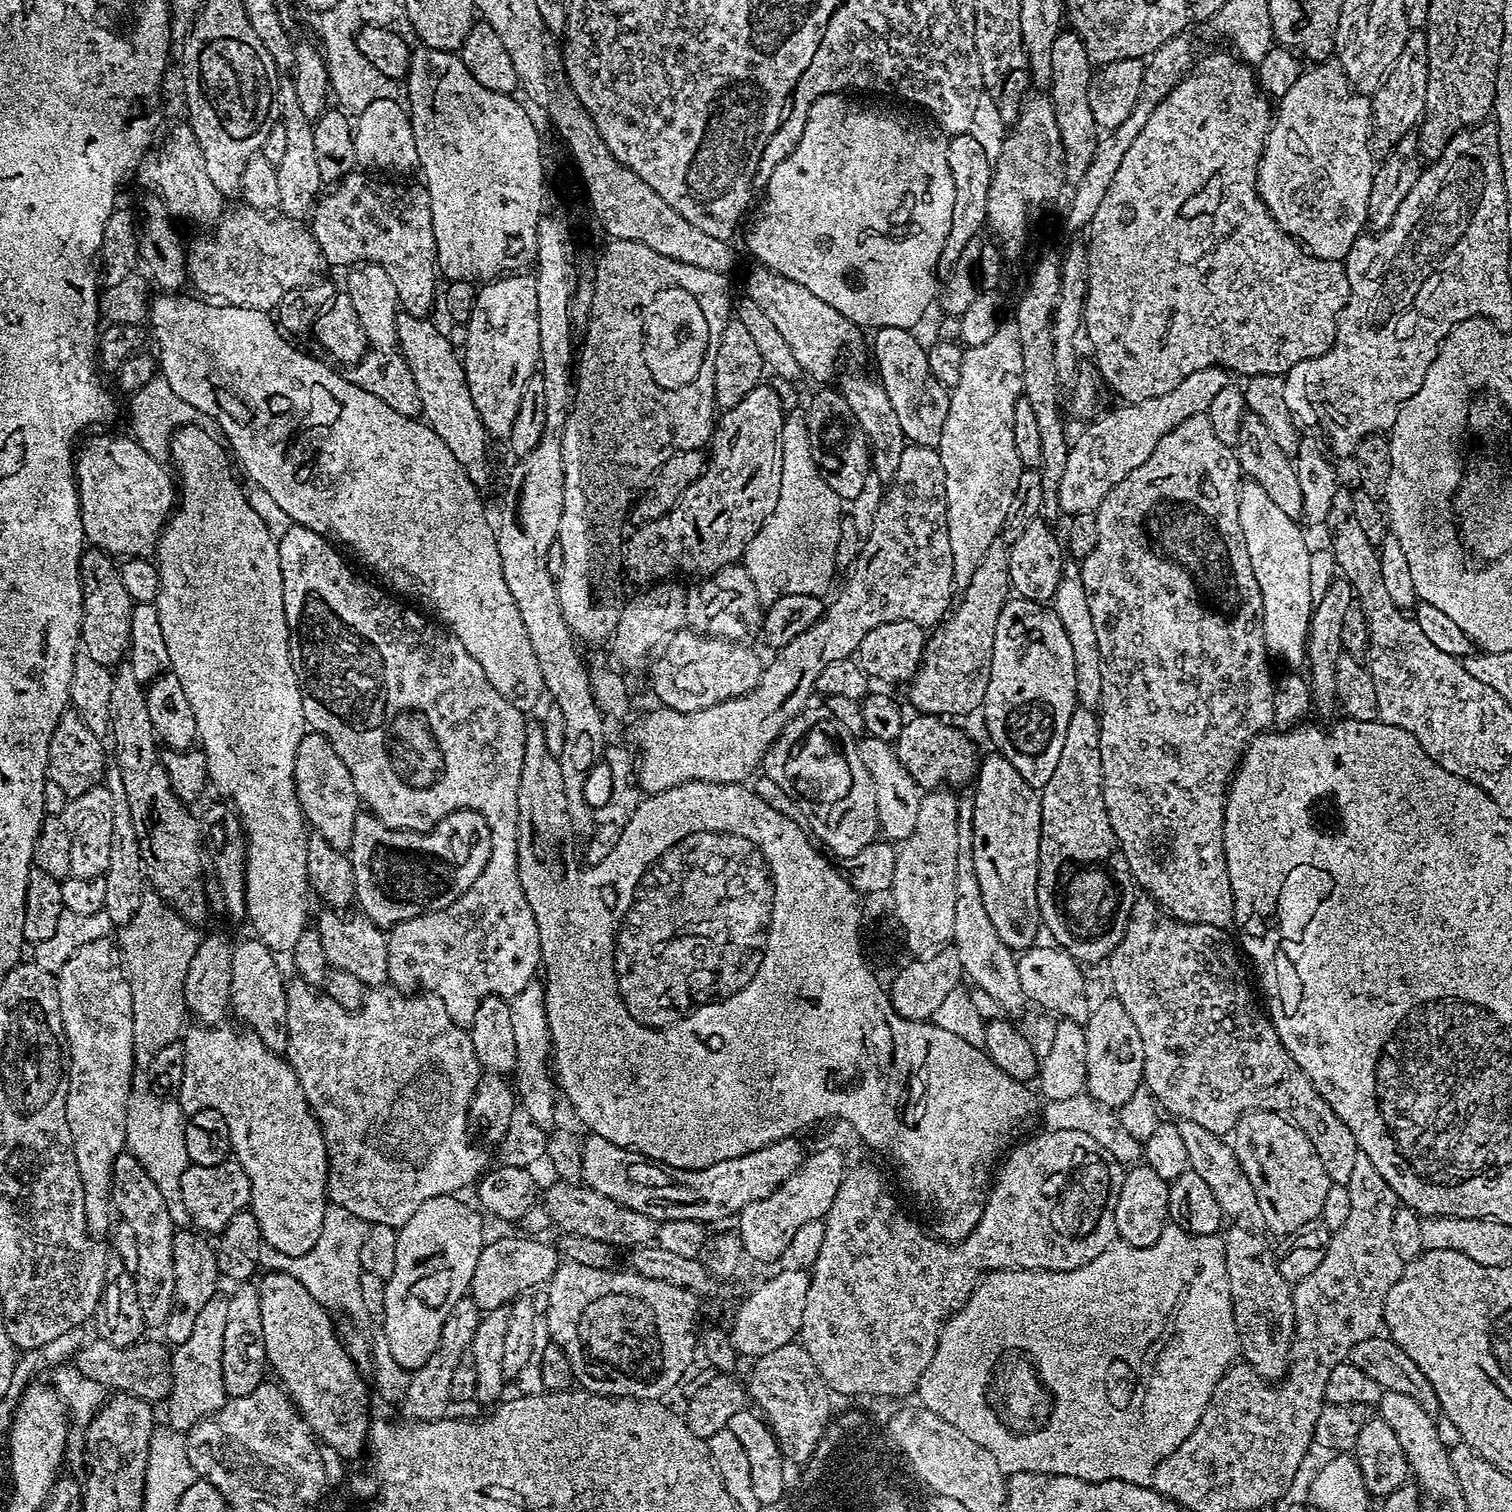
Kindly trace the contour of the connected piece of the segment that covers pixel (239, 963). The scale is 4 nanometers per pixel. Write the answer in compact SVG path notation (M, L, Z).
M259 938L244 940L232 949L230 970L230 1008L245 1020L247 1027L271 1052L287 1053L288 1050L288 990L286 979L276 965L277 953Z

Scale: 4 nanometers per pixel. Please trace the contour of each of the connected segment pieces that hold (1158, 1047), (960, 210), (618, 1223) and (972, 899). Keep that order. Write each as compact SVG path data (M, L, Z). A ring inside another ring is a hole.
M1151 898L1137 899L1136 904L1132 907L1132 917L1126 926L1126 934L1122 938L1122 942L1118 942L1112 955L1108 957L1106 967L1112 971L1112 988L1116 991L1113 992L1115 1000L1122 1002L1126 1014L1130 1014L1134 1018L1134 1026L1138 1026L1138 1034L1142 1034L1142 1046L1144 1047L1143 1087L1151 1092L1153 1099L1165 1113L1166 1111L1173 1112L1176 1115L1173 1117L1180 1120L1198 1122L1198 1126L1210 1130L1215 1136L1227 1137L1247 1112L1287 1114L1292 1123L1297 1124L1303 1130L1306 1138L1310 1138L1310 1142L1318 1150L1318 1154L1324 1160L1326 1174L1332 1179L1332 1182L1348 1185L1350 1174L1354 1171L1354 1158L1358 1151L1354 1134L1350 1134L1346 1122L1342 1122L1342 1118L1338 1118L1338 1114L1334 1114L1334 1110L1326 1102L1326 1098L1322 1098L1322 1094L1318 1094L1318 1090L1314 1090L1310 1078L1306 1078L1306 1074L1298 1066L1298 1062L1294 1062L1294 1058L1278 1038L1276 1027L1272 1025L1267 1011L1262 1007L1261 1001L1260 1004L1256 1001L1256 996L1252 993L1251 986L1248 985L1248 972L1244 969L1243 962L1240 961L1241 949L1238 947L1237 941L1233 937L1231 940L1227 936L1228 934L1225 929L1209 924L1182 924Z
M963 132L952 136L948 141L948 157L950 158L950 174L954 178L954 218L950 218L950 234L946 234L946 246L942 246L940 261L936 267L941 277L947 278L958 266L958 258L962 258L962 250L977 239L980 231L988 224L988 203L990 202L990 186L994 160L982 150L981 143Z
M552 1182L552 1185L545 1192L543 1189L542 1203L544 1209L550 1214L553 1225L557 1229L560 1227L561 1233L578 1234L582 1238L590 1238L594 1242L609 1244L616 1250L622 1250L622 1248L624 1248L623 1250L631 1250L651 1245L655 1241L661 1225L661 1221L650 1218L650 1214L638 1214L638 1210L630 1210L626 1206L606 1198L606 1194L598 1194L592 1188L580 1184Z
M964 802L958 818L958 870L956 871L956 905L954 906L954 934L951 943L958 958L962 958L964 975L976 983L979 991L990 994L1005 1013L1020 1012L1026 1005L1026 997L1019 981L1019 966L1013 949L998 938L990 914L986 914L986 902L982 902L982 890L974 870L974 830L972 829L972 805Z

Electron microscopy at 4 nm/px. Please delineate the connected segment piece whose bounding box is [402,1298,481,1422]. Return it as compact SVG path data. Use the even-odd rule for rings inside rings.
M471 1298L458 1301L450 1318L446 1318L446 1326L442 1326L440 1344L436 1353L428 1359L427 1364L411 1373L408 1388L404 1391L402 1407L409 1421L427 1422L430 1420L443 1420L449 1415L448 1404L453 1403L450 1384L454 1378L454 1370L469 1355L472 1347L474 1332L480 1325L481 1313L478 1311L475 1302Z

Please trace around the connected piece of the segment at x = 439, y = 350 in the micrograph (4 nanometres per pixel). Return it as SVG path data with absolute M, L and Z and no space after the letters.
M401 311L396 318L398 351L407 362L410 374L414 374L423 423L432 428L442 442L446 442L450 454L458 458L470 482L477 489L484 490L488 484L490 437L478 418L478 410L474 410L474 398L470 398L464 365L457 349L455 352L451 342L430 321L423 316L411 316L409 312Z

